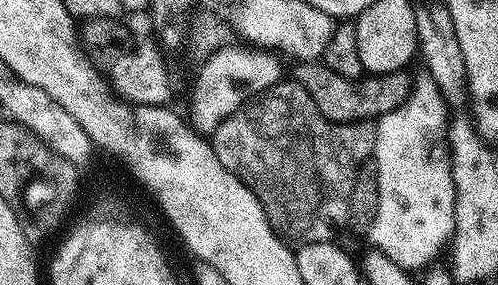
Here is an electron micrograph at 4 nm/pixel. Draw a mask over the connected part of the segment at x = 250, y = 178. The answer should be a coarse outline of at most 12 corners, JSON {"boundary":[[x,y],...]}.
{"boundary":[[300,82],[247,100],[216,157],[302,244],[351,223],[370,122]]}

